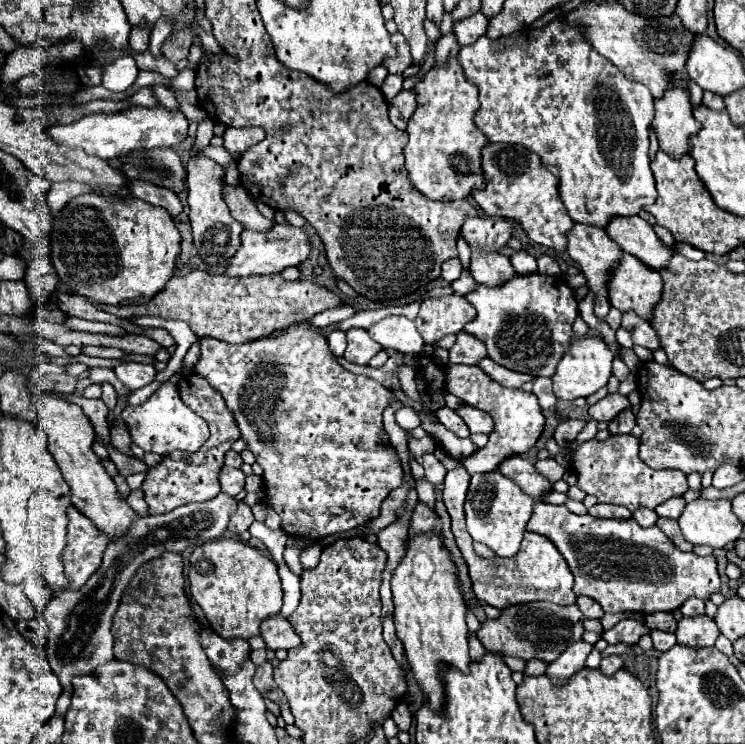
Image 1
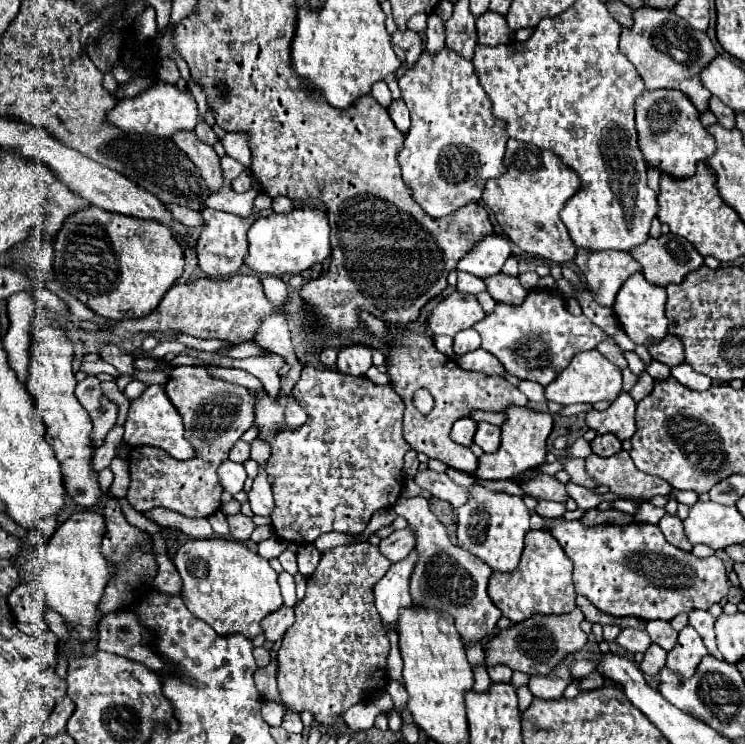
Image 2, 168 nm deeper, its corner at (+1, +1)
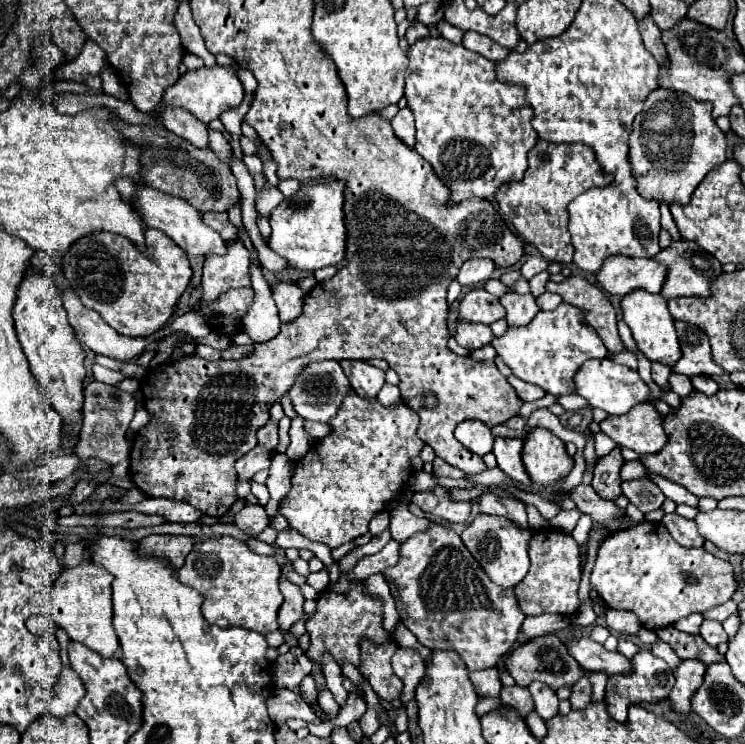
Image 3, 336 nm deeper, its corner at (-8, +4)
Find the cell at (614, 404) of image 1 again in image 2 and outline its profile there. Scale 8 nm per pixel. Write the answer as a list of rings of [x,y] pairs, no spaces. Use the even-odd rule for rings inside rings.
[[[621,393],[615,403],[609,405],[605,411],[589,411],[587,425],[597,431],[597,435],[613,433],[619,441],[631,439],[637,431],[635,427],[635,407],[637,403],[631,399],[629,393]]]

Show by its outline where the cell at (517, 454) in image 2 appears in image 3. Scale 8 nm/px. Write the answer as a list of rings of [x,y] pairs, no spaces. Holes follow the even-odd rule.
[[[530,428],[526,432],[522,462],[530,480],[542,486],[554,484],[574,466],[574,460],[566,454],[564,442],[546,428]]]

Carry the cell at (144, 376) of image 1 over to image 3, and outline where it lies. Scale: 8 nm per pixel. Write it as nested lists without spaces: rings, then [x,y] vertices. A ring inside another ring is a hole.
[[[74,292],[64,294],[64,308],[78,340],[96,354],[104,354],[116,360],[132,360],[140,356],[148,344],[148,338],[118,334],[114,328],[110,328],[110,324],[102,320],[96,310],[86,308]]]

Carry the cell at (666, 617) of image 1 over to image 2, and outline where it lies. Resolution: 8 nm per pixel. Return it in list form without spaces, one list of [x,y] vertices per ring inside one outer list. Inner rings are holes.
[[[649,621],[647,623],[647,633],[653,639],[653,643],[663,647],[665,651],[671,651],[675,647],[677,631],[667,621]]]

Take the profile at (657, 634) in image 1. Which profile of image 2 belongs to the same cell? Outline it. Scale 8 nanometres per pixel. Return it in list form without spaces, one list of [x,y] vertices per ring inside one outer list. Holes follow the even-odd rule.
[[[651,645],[649,651],[645,653],[643,661],[641,661],[641,671],[647,677],[657,677],[659,671],[665,667],[665,657],[667,653],[659,647],[659,645]]]

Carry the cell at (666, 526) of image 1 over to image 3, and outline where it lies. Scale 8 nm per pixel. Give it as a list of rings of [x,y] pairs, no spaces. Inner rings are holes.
[[[672,512],[672,514],[664,514],[662,524],[668,528],[668,532],[672,534],[672,538],[680,544],[680,546],[688,546],[688,548],[700,548],[704,544],[704,538],[698,534],[696,522],[682,518],[680,514]]]

